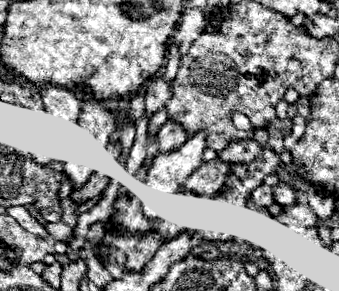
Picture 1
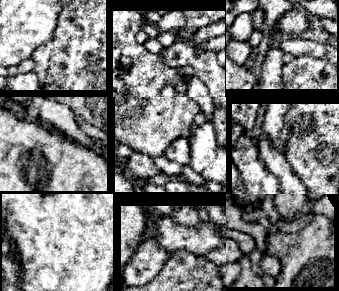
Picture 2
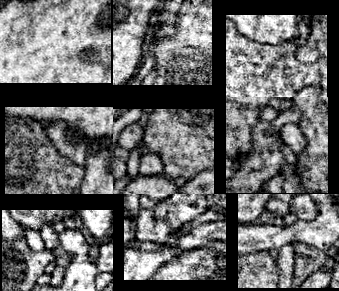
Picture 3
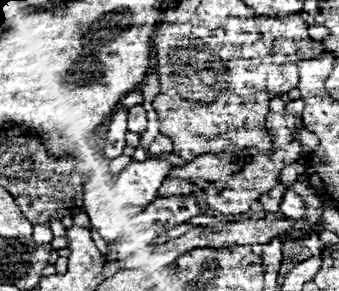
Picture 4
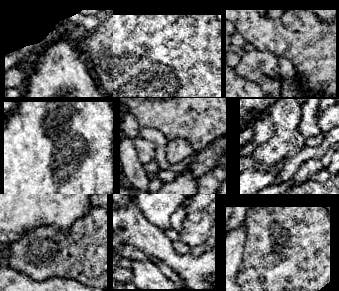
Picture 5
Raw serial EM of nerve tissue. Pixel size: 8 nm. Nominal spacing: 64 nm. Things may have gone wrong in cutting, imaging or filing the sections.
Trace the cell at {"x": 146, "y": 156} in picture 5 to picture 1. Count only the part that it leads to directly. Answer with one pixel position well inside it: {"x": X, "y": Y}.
{"x": 158, "y": 93}

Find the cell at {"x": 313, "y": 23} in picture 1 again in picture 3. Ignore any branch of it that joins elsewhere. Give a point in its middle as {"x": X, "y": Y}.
{"x": 306, "y": 55}

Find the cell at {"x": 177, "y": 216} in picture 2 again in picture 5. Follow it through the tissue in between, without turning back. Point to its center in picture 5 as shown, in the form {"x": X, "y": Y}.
{"x": 133, "y": 168}

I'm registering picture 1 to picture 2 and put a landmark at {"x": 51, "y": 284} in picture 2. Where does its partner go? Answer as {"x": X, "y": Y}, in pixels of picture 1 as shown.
{"x": 23, "y": 32}

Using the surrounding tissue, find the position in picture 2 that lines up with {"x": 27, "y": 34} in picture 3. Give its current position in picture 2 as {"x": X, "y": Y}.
{"x": 60, "y": 274}

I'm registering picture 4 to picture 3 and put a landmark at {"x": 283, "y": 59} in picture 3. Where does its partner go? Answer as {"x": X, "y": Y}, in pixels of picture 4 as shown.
{"x": 292, "y": 37}

